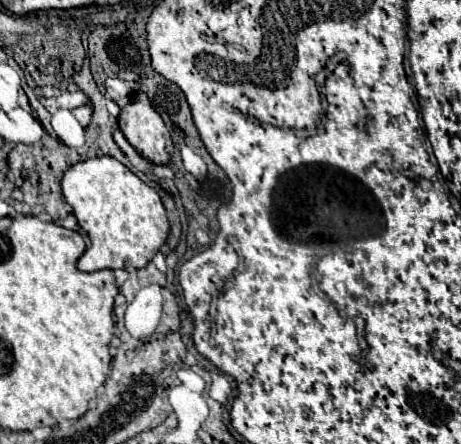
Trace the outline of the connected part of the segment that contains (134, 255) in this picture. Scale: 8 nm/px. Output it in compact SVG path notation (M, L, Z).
M112 156L90 158L70 166L62 178L62 194L90 238L90 248L78 260L82 272L144 268L168 238L170 224L158 192Z

